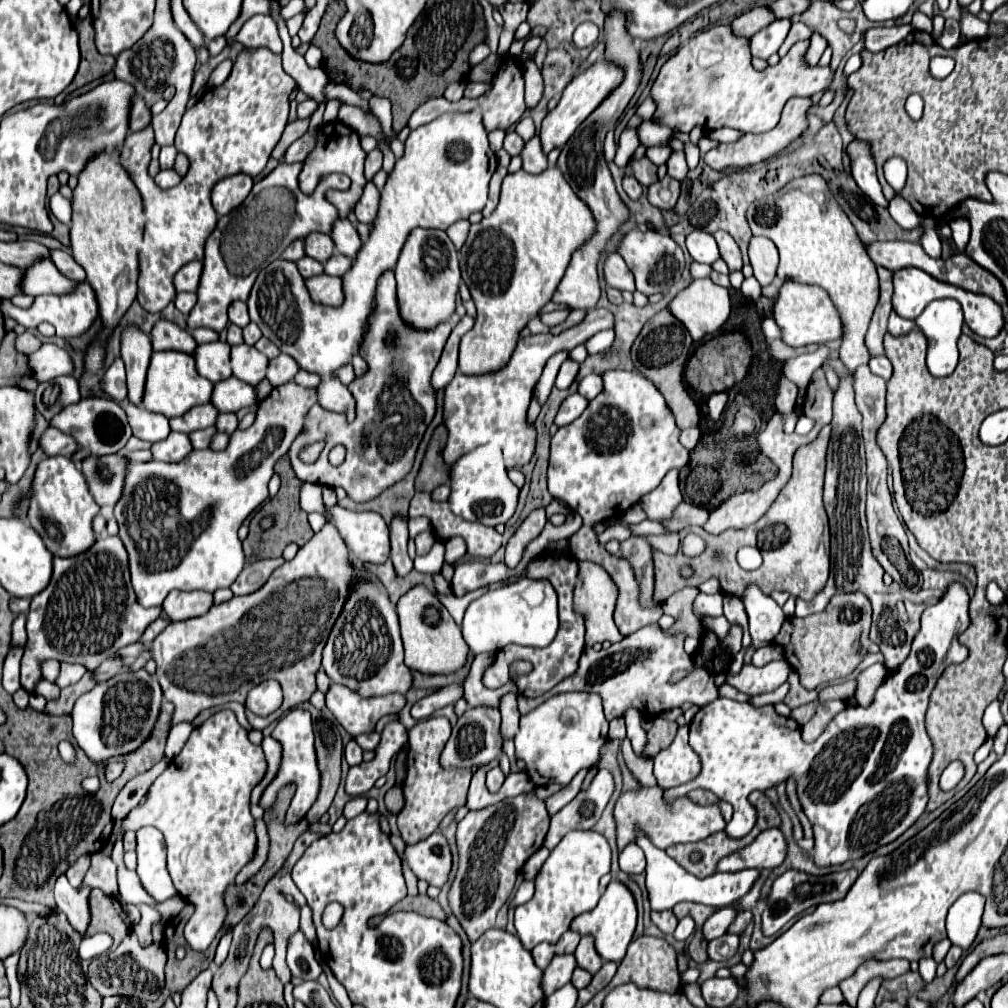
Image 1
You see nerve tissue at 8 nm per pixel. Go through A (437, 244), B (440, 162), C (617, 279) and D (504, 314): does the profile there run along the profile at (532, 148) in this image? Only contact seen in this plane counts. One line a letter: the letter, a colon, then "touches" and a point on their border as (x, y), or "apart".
A: apart
B: apart
C: apart
D: touches (532, 173)

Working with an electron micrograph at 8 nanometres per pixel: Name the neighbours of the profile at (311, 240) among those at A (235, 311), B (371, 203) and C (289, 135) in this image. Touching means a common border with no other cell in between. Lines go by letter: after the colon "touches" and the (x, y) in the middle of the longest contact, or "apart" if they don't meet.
A: apart
B: apart
C: apart

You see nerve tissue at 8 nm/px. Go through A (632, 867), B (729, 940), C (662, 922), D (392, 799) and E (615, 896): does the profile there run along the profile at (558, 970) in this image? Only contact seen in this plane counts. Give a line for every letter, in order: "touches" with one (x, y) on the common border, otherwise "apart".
A: apart
B: apart
C: apart
D: apart
E: apart

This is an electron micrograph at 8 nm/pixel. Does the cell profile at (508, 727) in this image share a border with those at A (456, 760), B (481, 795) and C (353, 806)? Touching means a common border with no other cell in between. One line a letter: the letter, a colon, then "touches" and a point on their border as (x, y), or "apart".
A: touches (500, 725)
B: apart
C: apart

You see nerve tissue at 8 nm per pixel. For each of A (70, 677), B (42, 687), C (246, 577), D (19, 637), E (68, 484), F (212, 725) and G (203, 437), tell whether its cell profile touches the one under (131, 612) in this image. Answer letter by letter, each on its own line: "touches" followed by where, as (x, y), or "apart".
A: touches (75, 662)
B: touches (36, 683)
C: apart
D: touches (25, 630)
E: touches (78, 553)
F: apart
G: apart

